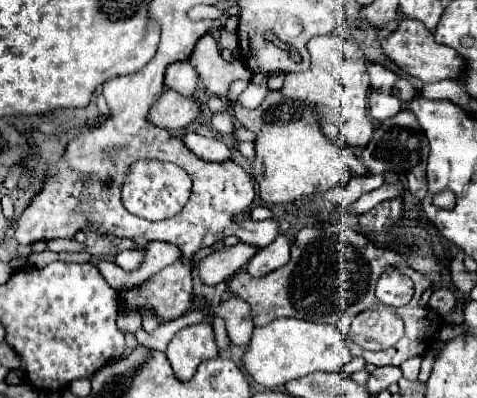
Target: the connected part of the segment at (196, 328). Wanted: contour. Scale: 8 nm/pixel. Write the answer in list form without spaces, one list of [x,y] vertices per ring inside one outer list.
[[[193,324],[171,338],[165,354],[175,370],[175,376],[181,382],[187,382],[189,376],[195,374],[197,366],[203,360],[215,358],[217,352],[219,348],[211,324]]]

